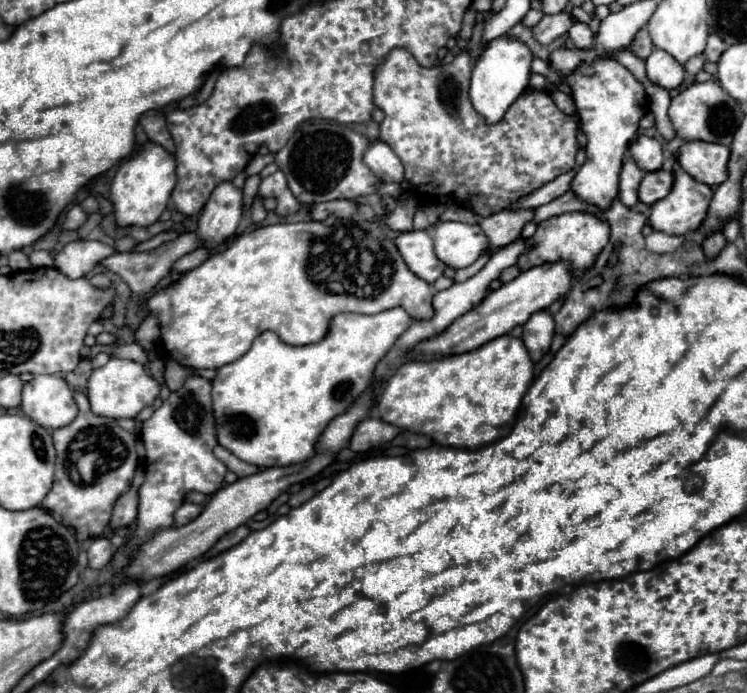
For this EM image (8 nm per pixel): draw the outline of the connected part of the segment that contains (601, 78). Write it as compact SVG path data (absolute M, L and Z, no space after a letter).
M598 58L590 64L580 64L574 72L570 72L566 76L566 82L572 90L572 100L576 104L576 110L582 118L582 126L584 126L584 134L588 138L586 144L586 162L584 166L578 170L578 174L572 180L572 190L586 202L596 204L600 208L608 208L612 204L612 200L618 196L618 172L622 168L622 160L628 148L628 142L636 136L638 132L638 122L644 116L644 112L648 110L648 100L644 102L644 98L648 98L644 94L644 86L632 76L630 70L626 70L622 64L618 64L614 58Z

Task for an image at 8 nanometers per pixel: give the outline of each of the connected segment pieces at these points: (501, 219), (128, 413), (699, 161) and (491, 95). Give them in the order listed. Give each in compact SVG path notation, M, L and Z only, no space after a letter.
M506 208L506 210L500 210L500 212L484 218L480 222L480 226L490 240L490 250L516 242L520 238L524 224L532 222L532 218L534 218L534 210L530 210L530 208L520 208L520 210Z
M110 356L110 362L94 370L88 380L88 400L90 400L92 412L98 416L136 418L140 410L154 404L158 394L160 394L160 384L150 374L146 374L144 364L134 362L134 360L116 358L116 356Z
M692 140L684 142L676 154L680 168L694 180L708 186L718 186L726 180L726 164L730 158L728 146Z
M498 36L498 40L490 40L484 52L478 56L472 68L472 82L470 82L470 98L478 114L486 118L488 124L496 124L508 106L528 88L530 74L532 74L532 58L534 54L530 48L512 36Z

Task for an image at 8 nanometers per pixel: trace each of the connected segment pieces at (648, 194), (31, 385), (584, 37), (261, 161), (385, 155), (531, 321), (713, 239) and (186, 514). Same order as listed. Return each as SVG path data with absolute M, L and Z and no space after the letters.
M668 170L646 172L644 180L640 182L640 190L638 190L640 202L652 206L654 202L662 200L670 192L672 184L674 184L674 174Z
M54 374L34 376L24 384L22 410L28 418L46 428L62 428L70 424L78 412L72 388L68 388L62 376Z
M576 22L576 24L568 30L568 36L572 38L574 46L580 48L580 50L592 48L592 44L594 44L594 34L592 34L592 30L588 28L588 24L582 24L582 22Z
M267 154L267 155L255 155L252 157L252 160L249 162L248 166L246 167L247 176L252 174L257 174L262 171L262 169L269 163L274 162L274 154Z
M372 140L370 148L364 152L364 164L382 180L382 182L402 182L404 168L392 148L382 140Z
M540 310L526 320L522 340L534 362L538 362L550 350L552 336L554 336L554 318L548 310Z
M722 230L710 232L710 234L704 238L704 242L702 242L704 254L706 254L708 258L714 258L724 246L726 246L726 238L724 238L724 232L722 232Z
M182 504L182 506L176 510L176 514L174 514L174 524L176 524L176 526L188 524L190 520L194 520L194 518L202 512L202 508L204 508L204 506L200 506L200 504Z

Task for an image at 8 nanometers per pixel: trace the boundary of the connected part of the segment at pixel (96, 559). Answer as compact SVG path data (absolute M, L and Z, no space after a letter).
M104 536L94 538L88 548L88 566L100 570L112 560L112 556L114 556L114 546L110 544L110 540Z

